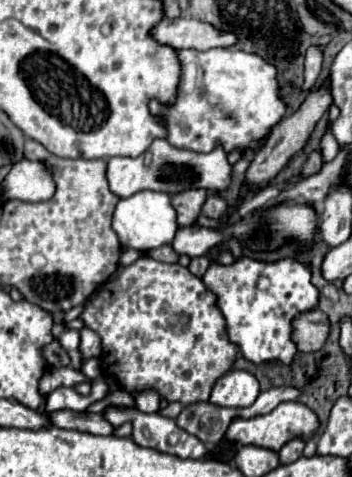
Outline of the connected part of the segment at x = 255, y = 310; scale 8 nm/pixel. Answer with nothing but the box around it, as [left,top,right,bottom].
[202,255,320,365]

